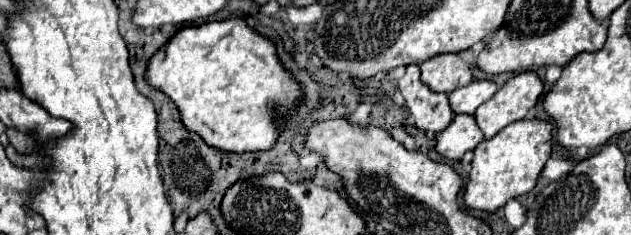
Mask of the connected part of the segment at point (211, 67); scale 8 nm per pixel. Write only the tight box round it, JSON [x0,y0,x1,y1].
[146,16,304,152]

